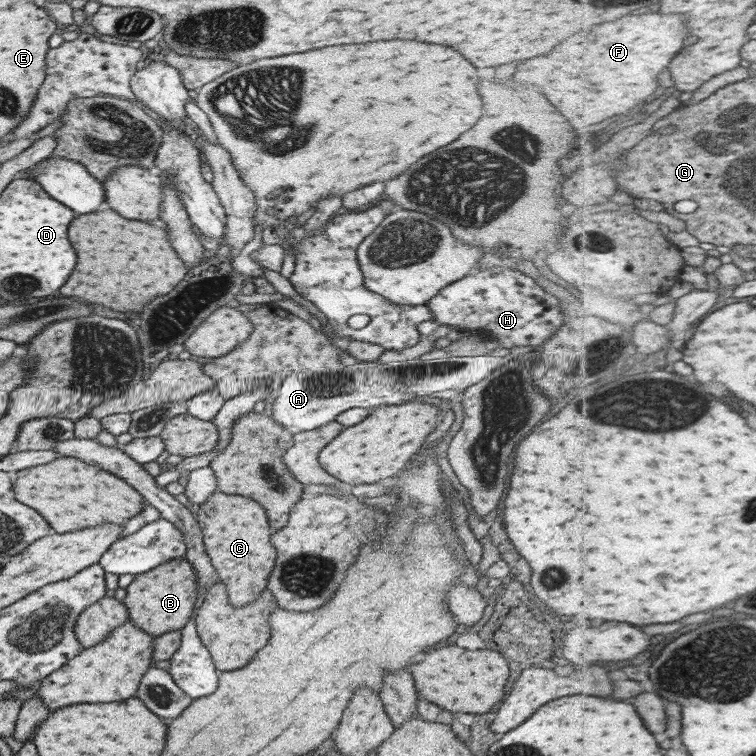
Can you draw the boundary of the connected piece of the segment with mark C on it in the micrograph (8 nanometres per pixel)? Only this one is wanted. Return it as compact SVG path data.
M213 490L196 514L202 542L219 582L225 586L231 606L251 604L266 589L269 572L276 562L276 549L270 542L272 531L263 507L251 498Z

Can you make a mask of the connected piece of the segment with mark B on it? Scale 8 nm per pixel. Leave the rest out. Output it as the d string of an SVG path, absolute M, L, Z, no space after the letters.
M187 558L167 560L145 573L134 575L126 587L125 598L122 601L127 609L129 619L138 630L153 638L180 631L181 627L192 618L193 605L197 596L195 588L195 572Z

